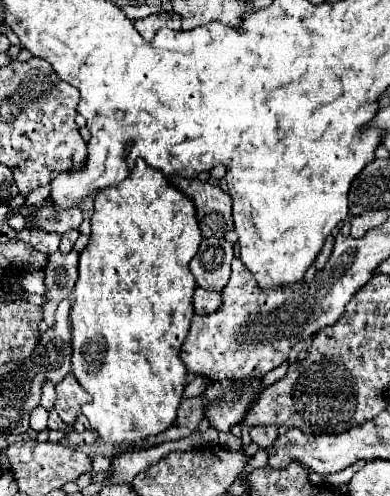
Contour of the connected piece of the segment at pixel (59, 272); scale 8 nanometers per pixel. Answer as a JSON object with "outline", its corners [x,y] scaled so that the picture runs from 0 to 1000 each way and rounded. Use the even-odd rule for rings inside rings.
{"outline":[[[126,510],[121,530],[110,538],[110,567],[115,567],[115,611],[110,611],[110,643],[121,659],[136,659],[141,651],[141,623],[162,603],[187,599],[187,583],[197,571],[197,534],[203,534],[203,510]]]}

